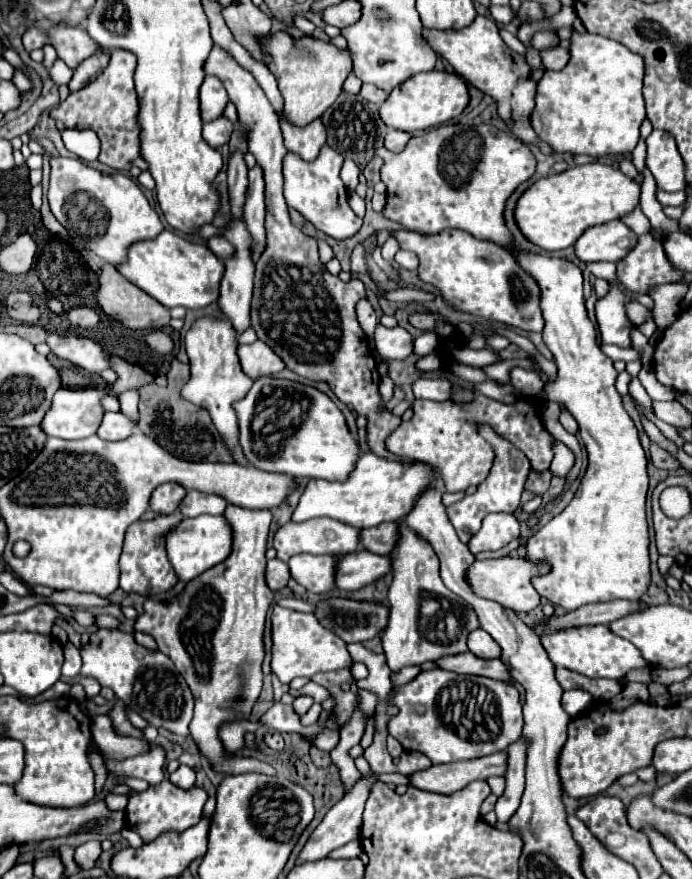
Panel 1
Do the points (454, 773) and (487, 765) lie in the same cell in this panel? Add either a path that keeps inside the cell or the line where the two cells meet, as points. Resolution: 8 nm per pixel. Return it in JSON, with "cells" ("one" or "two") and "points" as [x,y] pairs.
{"cells":"one","points":[[470,768]]}

